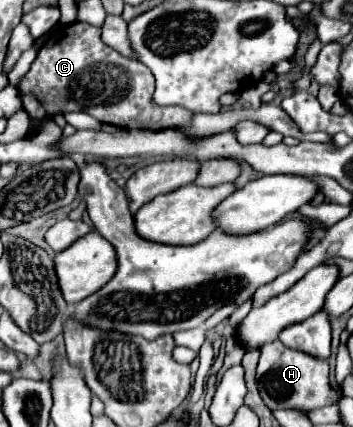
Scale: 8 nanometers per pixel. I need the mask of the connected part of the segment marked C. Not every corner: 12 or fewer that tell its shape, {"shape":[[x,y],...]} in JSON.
{"shape":[[82,21],[56,27],[18,83],[30,137],[84,111],[160,131],[154,75]]}

